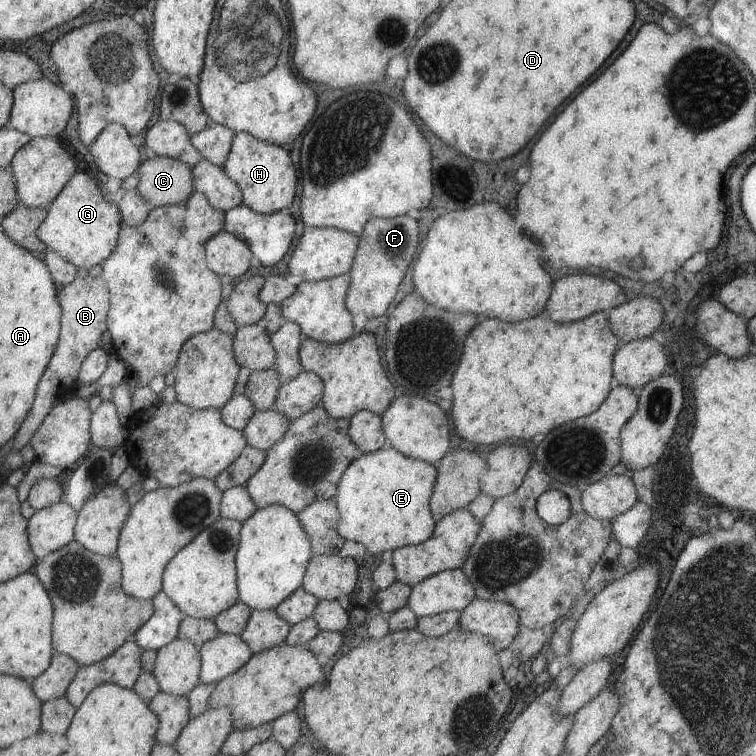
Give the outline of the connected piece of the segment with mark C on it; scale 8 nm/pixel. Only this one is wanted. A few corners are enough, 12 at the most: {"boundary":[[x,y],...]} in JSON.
{"boundary":[[155,155],[136,168],[151,208],[185,205],[190,166]]}

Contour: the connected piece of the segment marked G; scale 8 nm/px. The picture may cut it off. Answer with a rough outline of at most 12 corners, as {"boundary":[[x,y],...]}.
{"boundary":[[76,172],[36,230],[81,273],[117,244],[122,218]]}

